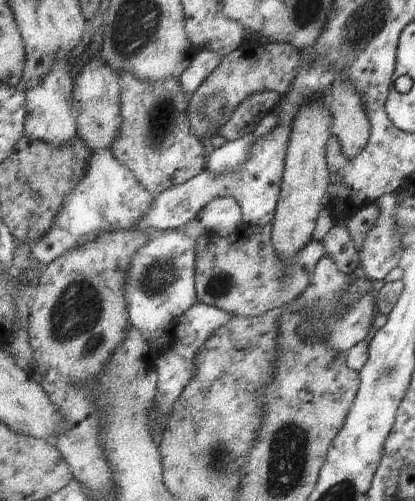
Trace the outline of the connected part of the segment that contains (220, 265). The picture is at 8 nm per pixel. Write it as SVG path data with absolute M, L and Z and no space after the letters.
M271 222L263 226L242 225L231 235L219 238L215 233L201 236L196 247L196 302L229 315L256 317L293 301L309 285L315 263L324 257L323 245L310 240L289 261L281 261L273 251L270 236Z

